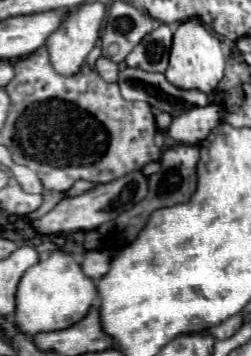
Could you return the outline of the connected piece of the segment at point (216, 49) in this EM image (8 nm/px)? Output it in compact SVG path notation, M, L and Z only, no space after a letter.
M198 19L182 23L174 33L174 45L169 53L169 65L166 69L166 79L178 89L198 89L210 95L224 77L224 51L216 35L208 31Z

